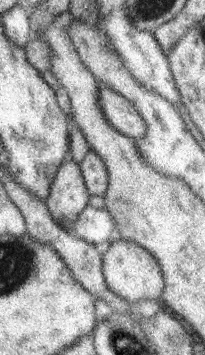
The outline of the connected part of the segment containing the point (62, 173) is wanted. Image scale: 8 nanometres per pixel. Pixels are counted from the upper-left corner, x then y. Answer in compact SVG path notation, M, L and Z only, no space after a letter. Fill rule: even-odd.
M75 161L60 165L55 174L46 205L57 224L68 232L79 213L88 206L89 194L79 164Z

